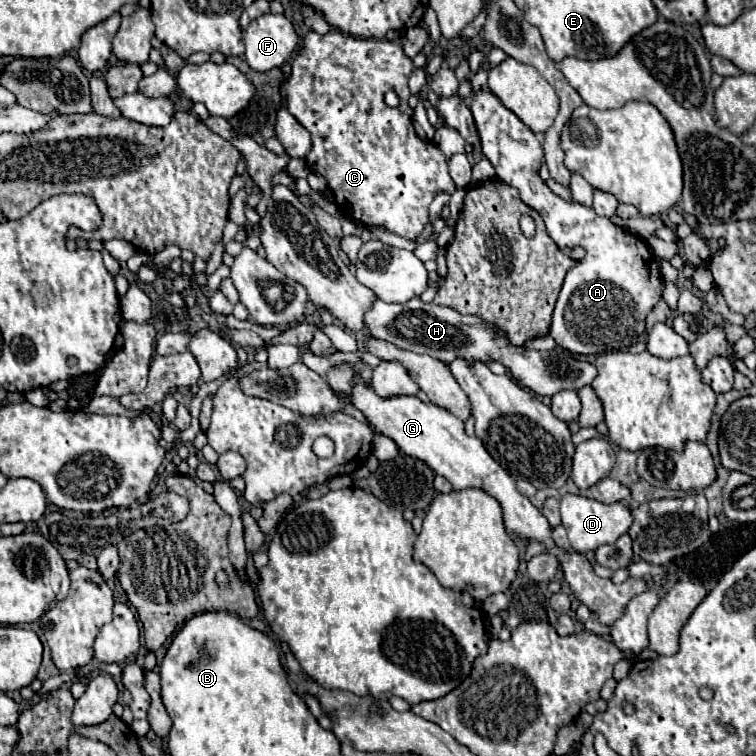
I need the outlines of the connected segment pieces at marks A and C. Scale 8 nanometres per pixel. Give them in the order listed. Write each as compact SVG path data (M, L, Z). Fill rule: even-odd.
M489 91L473 93L471 111L481 139L481 151L493 163L497 177L515 187L523 203L543 217L547 233L561 249L581 245L587 251L579 265L569 269L565 277L549 335L559 347L579 355L601 355L629 347L645 331L645 317L661 297L663 279L649 245L637 235L613 225L607 217L595 215L591 207L567 203L557 197L539 177L543 161L541 141L495 95Z
M309 31L305 37L303 37L303 47L299 49L299 53L295 55L293 63L291 63L293 71L291 71L291 77L289 81L285 83L285 103L287 103L287 111L311 133L311 141L313 141L313 147L311 151L307 153L305 157L305 163L309 167L309 171L317 173L317 175L323 175L325 181L327 181L327 187L331 189L333 197L335 197L335 203L341 211L343 217L349 217L353 219L355 223L361 223L365 227L383 227L391 233L397 233L405 239L417 239L425 227L425 223L429 221L429 203L433 201L435 195L439 193L455 193L455 183L453 179L449 177L449 171L447 171L447 159L445 155L439 151L439 147L435 143L427 143L427 141L421 141L413 129L413 109L407 105L411 93L409 93L409 87L407 87L407 79L413 71L413 61L403 53L403 47L395 41L377 41L377 39L363 39L363 37L353 37L353 35L347 35L347 33L341 33L341 31L333 31L329 35L319 35L315 31ZM387 91L395 91L397 97L399 97L399 105L397 107L389 107L385 103L385 93Z

